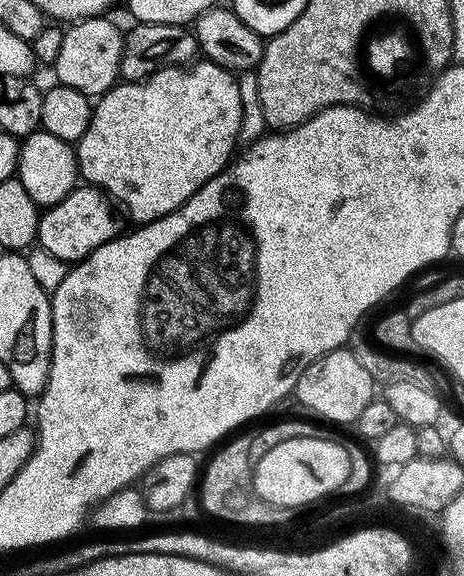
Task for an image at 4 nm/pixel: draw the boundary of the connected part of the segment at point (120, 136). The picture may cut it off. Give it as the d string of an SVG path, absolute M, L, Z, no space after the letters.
M203 58L181 68L163 68L160 72L154 72L146 80L116 83L115 87L108 90L104 96L98 97L97 103L91 110L89 130L85 130L85 134L74 145L80 177L88 185L102 188L116 205L122 208L123 204L128 218L135 220L136 225L153 222L157 218L177 210L185 202L189 202L189 198L193 198L193 194L197 194L197 190L201 190L201 186L205 186L205 182L209 182L217 174L223 172L224 168L231 163L233 153L236 151L235 144L237 145L241 130L241 90L238 79L231 75L232 73L228 69L217 66L214 59Z

